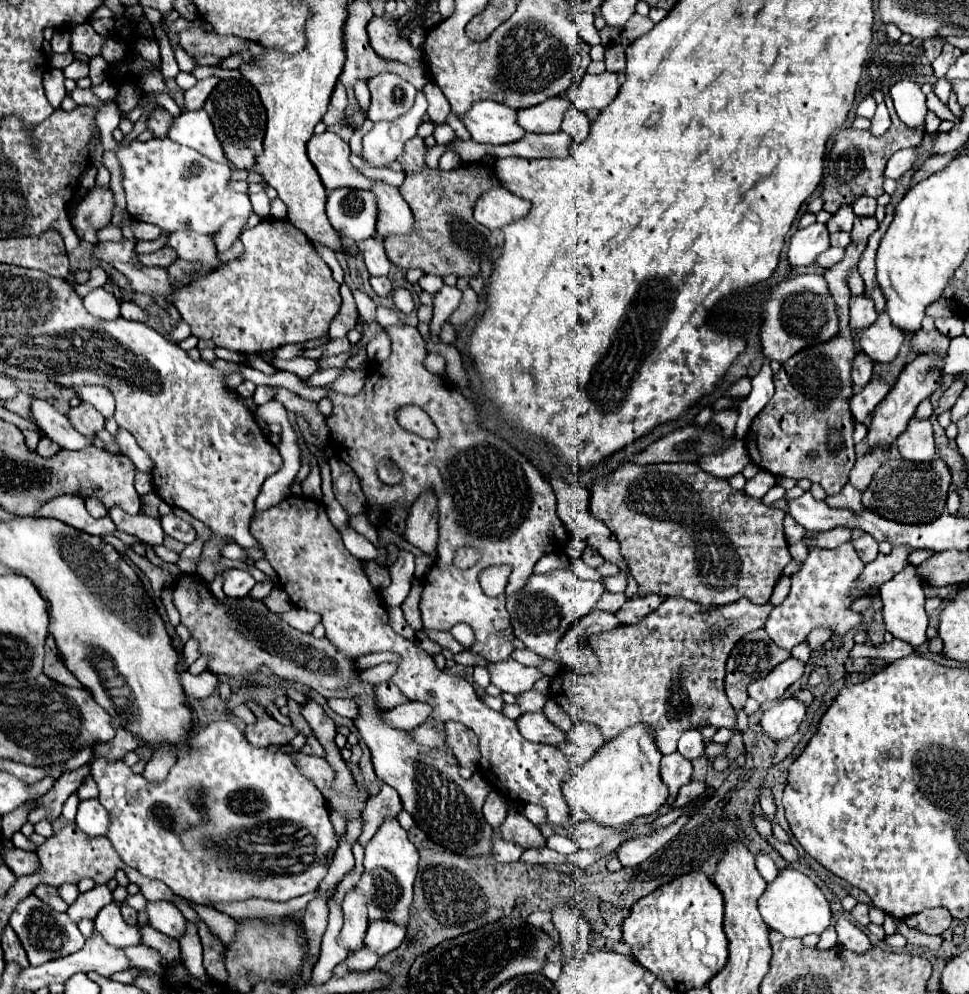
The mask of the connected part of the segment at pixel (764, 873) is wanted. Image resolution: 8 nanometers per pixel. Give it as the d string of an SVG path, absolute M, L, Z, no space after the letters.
M759 855L759 857L755 859L755 863L757 863L757 869L759 869L761 877L763 877L767 883L773 883L773 881L777 879L779 869L777 869L777 865L773 863L773 859L771 859L769 855Z

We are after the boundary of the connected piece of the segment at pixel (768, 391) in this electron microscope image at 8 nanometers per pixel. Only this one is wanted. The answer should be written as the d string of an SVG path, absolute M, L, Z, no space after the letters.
M763 359L763 365L759 369L759 373L753 377L753 389L751 393L745 397L745 401L739 405L739 421L735 427L735 435L737 437L745 437L745 433L749 431L751 421L755 419L755 415L769 403L769 399L773 397L775 385L773 385L773 371L769 367L769 359Z

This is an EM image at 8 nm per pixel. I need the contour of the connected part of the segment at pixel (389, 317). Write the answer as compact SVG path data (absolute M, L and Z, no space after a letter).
M379 305L379 307L375 309L375 319L377 319L377 323L383 325L385 329L401 323L399 311L397 311L397 309L391 309L391 307L383 307L383 305Z

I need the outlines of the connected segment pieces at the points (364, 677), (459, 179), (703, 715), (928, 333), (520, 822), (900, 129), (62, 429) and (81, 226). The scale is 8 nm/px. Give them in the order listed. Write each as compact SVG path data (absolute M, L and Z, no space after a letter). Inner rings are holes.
M381 663L381 665L377 665L377 667L371 667L371 669L361 671L359 677L361 677L361 681L365 681L365 683L377 685L377 683L387 681L393 673L395 673L395 663Z
M467 163L451 171L425 167L421 173L409 173L399 187L399 193L409 203L415 225L409 235L392 235L384 240L385 252L389 261L403 269L419 267L431 275L457 275L471 277L481 271L483 263L491 263L499 253L499 239L493 231L485 229L473 219L473 205L483 191L491 185L499 185L493 167L481 163ZM451 225L451 229L449 229ZM451 233L451 235L449 235Z
M667 597L659 609L643 617L637 625L619 625L609 633L595 633L589 637L589 645L601 659L601 669L593 675L577 675L571 669L561 671L551 681L549 695L571 715L575 723L595 723L607 739L617 737L627 727L637 723L649 723L655 729L657 747L663 755L677 751L677 741L687 729L703 725L735 729L737 713L725 697L725 663L733 645L749 631L761 629L771 613L773 605L753 605L747 597L733 605L719 605L717 609L703 611L701 605L685 601L681 597Z
M925 317L921 329L913 335L911 345L913 345L915 353L927 353L927 351L945 353L947 347L949 347L949 339L935 329L931 317Z
M511 811L501 825L501 837L503 841L511 841L521 845L523 849L535 849L545 847L547 839L541 835L541 831L519 811Z
M889 90L884 93L884 102L889 109L891 127L881 137L875 137L871 131L859 131L853 127L841 129L835 135L833 149L831 149L827 163L825 163L825 179L823 179L823 191L821 191L821 197L825 199L825 205L823 205L825 211L837 213L837 209L841 205L845 205L845 203L851 205L861 195L875 197L875 199L881 197L885 193L883 191L883 181L885 181L883 171L885 171L885 163L889 161L889 157L901 147L913 147L919 143L915 139L913 141L909 139L911 131L897 117Z
M33 399L31 411L33 411L35 421L37 421L39 429L43 431L43 435L47 435L55 443L59 443L63 449L77 451L77 449L85 449L85 445L93 443L91 437L81 437L81 433L77 433L73 429L73 425L69 425L69 419L63 413L55 411L47 401Z
M109 187L91 189L77 205L73 227L83 241L97 243L97 231L111 223L115 209L115 197Z

